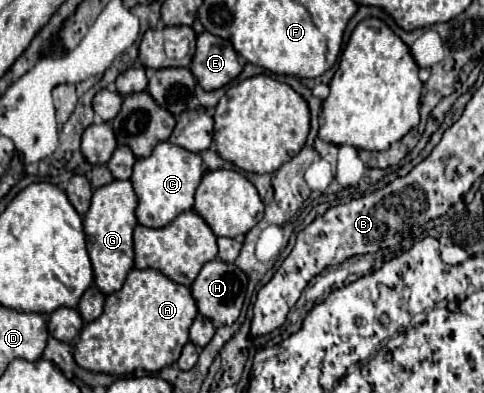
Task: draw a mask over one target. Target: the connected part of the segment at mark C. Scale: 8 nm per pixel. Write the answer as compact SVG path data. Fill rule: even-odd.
M159 143L155 151L147 159L139 159L133 165L131 183L137 195L137 223L143 227L165 227L179 213L189 211L193 207L195 189L205 173L205 165L197 153L183 151L171 143Z

